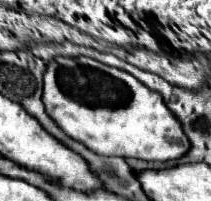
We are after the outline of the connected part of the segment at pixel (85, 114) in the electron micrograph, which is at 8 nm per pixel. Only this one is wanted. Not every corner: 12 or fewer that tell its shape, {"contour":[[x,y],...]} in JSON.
{"contour":[[54,58],[42,100],[96,154],[190,150],[158,92],[92,58]]}

